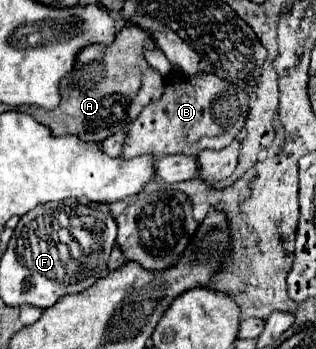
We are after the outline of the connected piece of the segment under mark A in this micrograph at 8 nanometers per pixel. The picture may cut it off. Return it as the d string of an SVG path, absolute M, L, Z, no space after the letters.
M136 24L124 26L114 44L90 46L78 54L72 78L62 80L62 102L58 108L54 108L54 112L28 104L18 106L16 110L28 112L36 122L48 126L54 136L76 134L86 142L102 142L108 136L122 132L148 104L162 98L164 78L148 64L144 56L144 52L154 46L154 36L148 30L138 28Z

